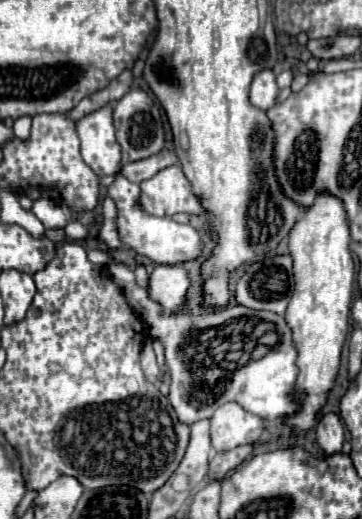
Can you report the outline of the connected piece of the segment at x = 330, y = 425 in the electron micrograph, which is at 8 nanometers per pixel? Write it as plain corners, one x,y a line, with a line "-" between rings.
326,414
316,426
316,440
320,448
332,456
342,450
344,444
344,426
336,414

